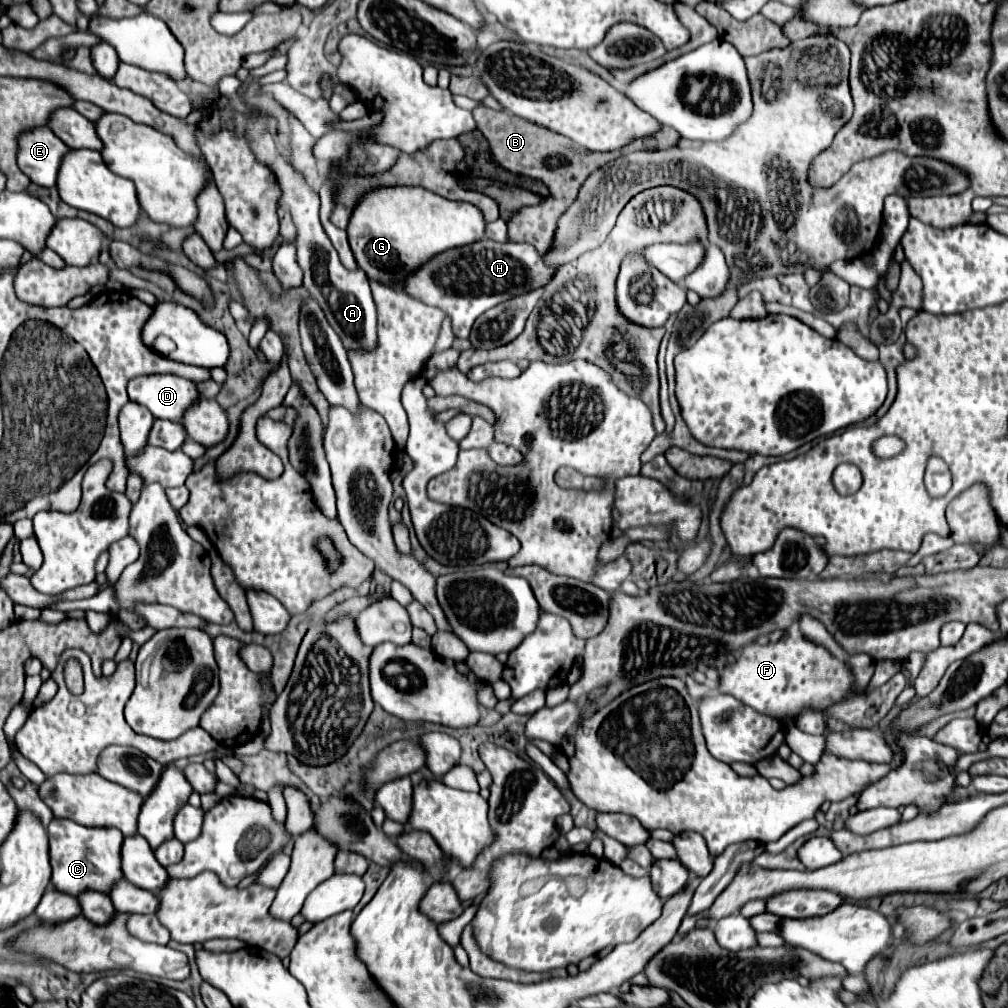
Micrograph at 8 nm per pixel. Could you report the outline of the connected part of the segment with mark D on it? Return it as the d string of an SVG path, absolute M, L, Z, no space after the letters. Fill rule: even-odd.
M171 373L139 375L127 385L129 399L147 407L155 419L181 423L191 409L191 403L201 399L197 383Z

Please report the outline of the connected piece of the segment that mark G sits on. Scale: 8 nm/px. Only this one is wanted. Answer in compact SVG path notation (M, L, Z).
M389 187L367 193L361 199L349 221L347 235L357 265L369 279L401 289L405 279L435 255L481 241L485 227L487 221L481 209L471 203L449 201L423 187Z

